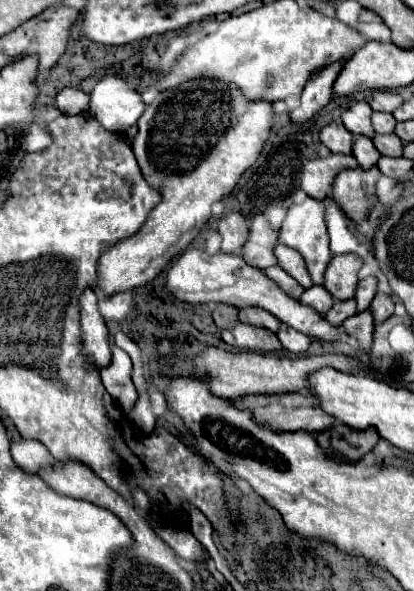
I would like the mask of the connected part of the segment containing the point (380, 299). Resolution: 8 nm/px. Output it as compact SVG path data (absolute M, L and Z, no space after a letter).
M376 293L374 301L370 303L368 309L372 311L374 323L380 325L380 323L384 323L388 317L394 315L394 301L392 301L392 297L386 295L386 293Z

